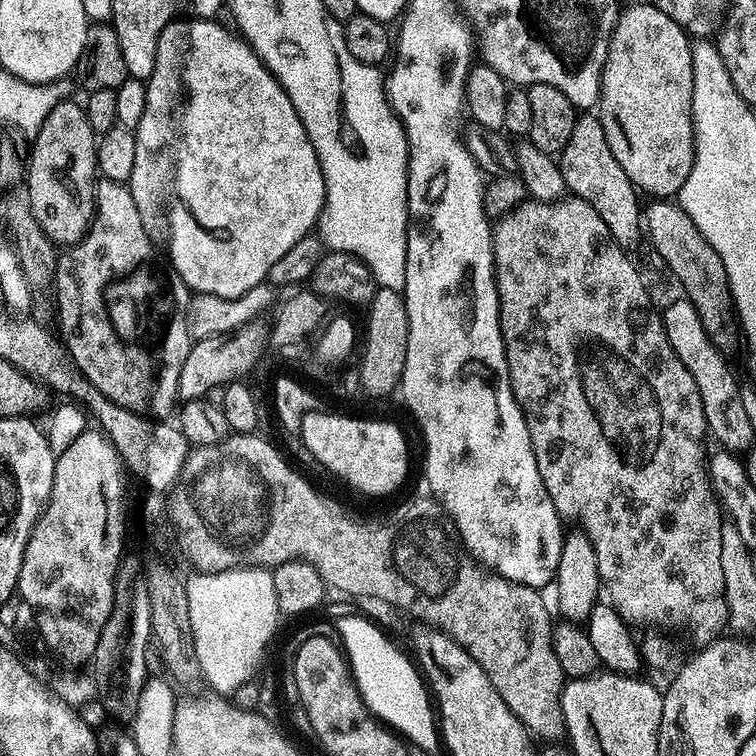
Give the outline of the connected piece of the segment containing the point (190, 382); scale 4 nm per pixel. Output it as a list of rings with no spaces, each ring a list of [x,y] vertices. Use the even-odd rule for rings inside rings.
[[[260,322],[244,324],[236,332],[227,336],[211,336],[205,340],[196,340],[192,345],[190,354],[182,366],[180,375],[180,390],[178,393],[181,401],[205,399],[210,386],[218,384],[229,385],[244,378],[244,375],[260,360],[260,355],[270,344],[270,332]]]

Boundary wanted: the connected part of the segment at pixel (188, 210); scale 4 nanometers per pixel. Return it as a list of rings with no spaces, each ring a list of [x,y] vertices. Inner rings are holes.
[[[177,18],[162,30],[158,38],[154,70],[146,82],[146,114],[142,114],[142,122],[138,122],[134,129],[136,145],[130,187],[134,206],[138,206],[144,229],[155,233],[157,237],[168,232],[166,255],[189,290],[196,294],[214,294],[218,298],[236,298],[246,290],[254,290],[254,286],[265,283],[270,274],[270,266],[274,266],[274,262],[278,262],[278,258],[282,258],[282,254],[286,254],[286,250],[290,250],[294,242],[309,235],[317,227],[320,211],[324,209],[326,186],[318,154],[314,154],[314,146],[302,126],[302,118],[298,118],[298,110],[294,110],[286,90],[276,81],[271,69],[243,36],[231,27],[223,28],[216,22],[212,18]]]

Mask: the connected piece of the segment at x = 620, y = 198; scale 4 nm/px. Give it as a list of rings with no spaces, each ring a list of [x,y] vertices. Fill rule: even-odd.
[[[580,114],[576,117],[574,134],[570,142],[558,153],[558,163],[562,170],[564,187],[575,199],[585,200],[594,210],[598,210],[598,218],[606,222],[606,230],[626,250],[636,248],[646,236],[642,219],[642,203],[638,190],[626,178],[626,170],[618,166],[618,158],[610,151],[610,142],[606,142],[606,130],[602,130],[600,117],[596,114]]]

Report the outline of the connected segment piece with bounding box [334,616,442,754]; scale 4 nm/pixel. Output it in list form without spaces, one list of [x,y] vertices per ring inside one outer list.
[[[344,616],[334,625],[360,697],[373,716],[399,733],[409,745],[429,754],[441,751],[442,740],[438,735],[434,704],[423,677],[409,655],[407,658],[374,623],[362,616]]]

